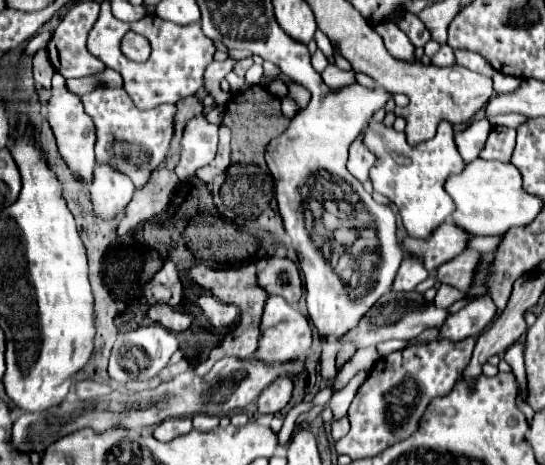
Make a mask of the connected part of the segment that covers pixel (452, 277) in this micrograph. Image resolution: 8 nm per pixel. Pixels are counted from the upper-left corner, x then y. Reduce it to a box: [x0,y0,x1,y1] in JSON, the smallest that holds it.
[435,251,479,293]

